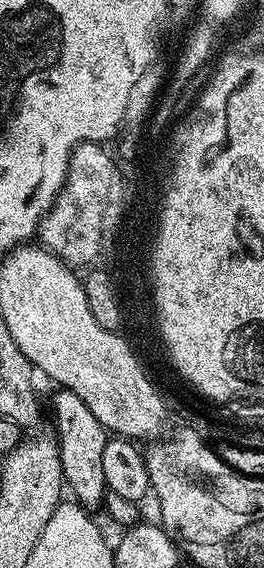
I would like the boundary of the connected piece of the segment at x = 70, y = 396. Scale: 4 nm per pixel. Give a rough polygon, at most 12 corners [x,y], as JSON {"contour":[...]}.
{"contour":[[57,388],[56,433],[71,496],[89,511],[108,493],[109,432],[74,391]]}

